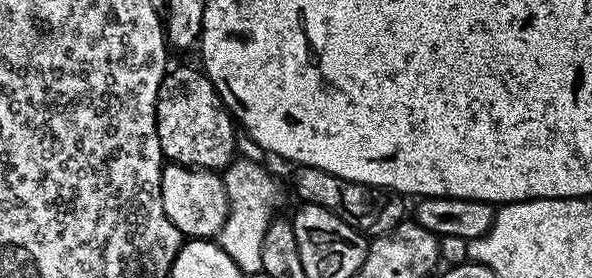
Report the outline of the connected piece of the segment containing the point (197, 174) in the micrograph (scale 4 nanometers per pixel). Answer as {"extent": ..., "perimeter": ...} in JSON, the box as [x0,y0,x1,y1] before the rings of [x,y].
{"extent":[162,163,230,240],"perimeter":[[[167,163],[162,170],[162,201],[164,214],[183,237],[204,240],[217,237],[230,213],[226,187],[217,171],[186,168],[182,164]]]}

